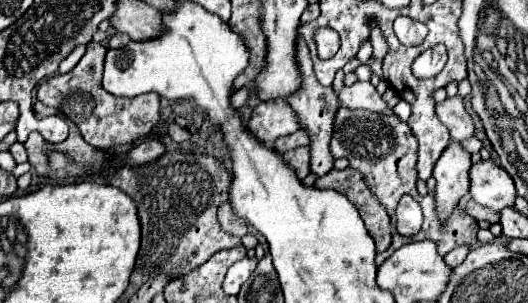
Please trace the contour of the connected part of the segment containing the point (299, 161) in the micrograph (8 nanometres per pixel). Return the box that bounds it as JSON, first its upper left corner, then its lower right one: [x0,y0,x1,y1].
[284,146,310,180]

